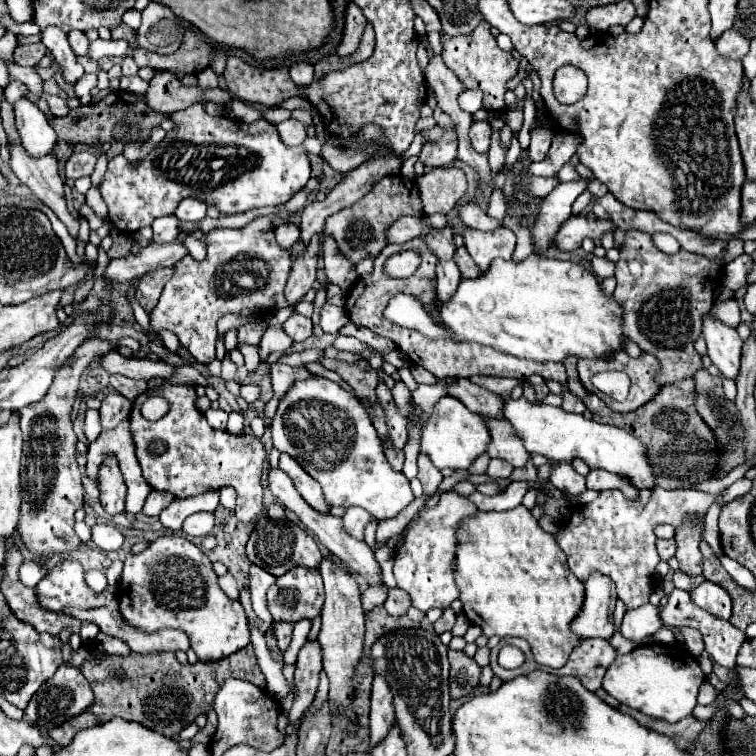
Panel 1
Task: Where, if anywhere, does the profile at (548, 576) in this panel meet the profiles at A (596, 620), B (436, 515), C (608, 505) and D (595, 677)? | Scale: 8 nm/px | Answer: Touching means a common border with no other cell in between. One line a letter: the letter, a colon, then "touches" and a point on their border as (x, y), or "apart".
A: touches (577, 614)
B: touches (456, 529)
C: touches (566, 559)
D: touches (567, 658)

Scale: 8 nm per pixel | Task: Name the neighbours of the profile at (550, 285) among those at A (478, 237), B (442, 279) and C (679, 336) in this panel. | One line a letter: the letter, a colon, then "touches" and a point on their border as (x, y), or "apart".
A: touches (494, 259)
B: touches (451, 294)
C: touches (621, 313)

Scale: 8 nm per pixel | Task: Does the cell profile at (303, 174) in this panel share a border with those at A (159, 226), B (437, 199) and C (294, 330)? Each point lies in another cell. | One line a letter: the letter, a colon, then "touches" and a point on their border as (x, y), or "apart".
A: touches (160, 217)
B: apart
C: apart

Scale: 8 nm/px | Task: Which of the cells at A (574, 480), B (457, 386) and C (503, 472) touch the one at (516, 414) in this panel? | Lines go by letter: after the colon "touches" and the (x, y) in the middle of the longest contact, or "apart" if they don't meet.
A: touches (560, 459)
B: touches (501, 407)
C: apart

